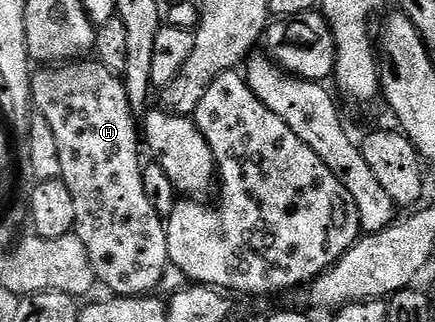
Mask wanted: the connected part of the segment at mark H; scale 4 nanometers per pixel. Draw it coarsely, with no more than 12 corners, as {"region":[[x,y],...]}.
{"region":[[96,61],[38,66],[73,229],[97,283],[145,297],[171,266],[139,121]]}

